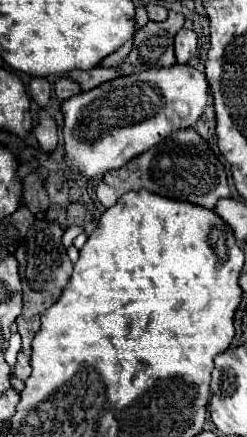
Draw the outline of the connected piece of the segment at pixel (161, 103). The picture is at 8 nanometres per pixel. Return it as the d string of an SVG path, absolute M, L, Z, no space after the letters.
M174 64L172 68L150 68L140 74L116 78L106 82L90 92L72 96L62 104L64 114L64 150L66 162L74 172L80 172L86 178L102 178L106 172L116 170L140 156L148 148L162 142L170 132L190 128L202 116L202 110L208 100L208 82L202 72L186 64Z

